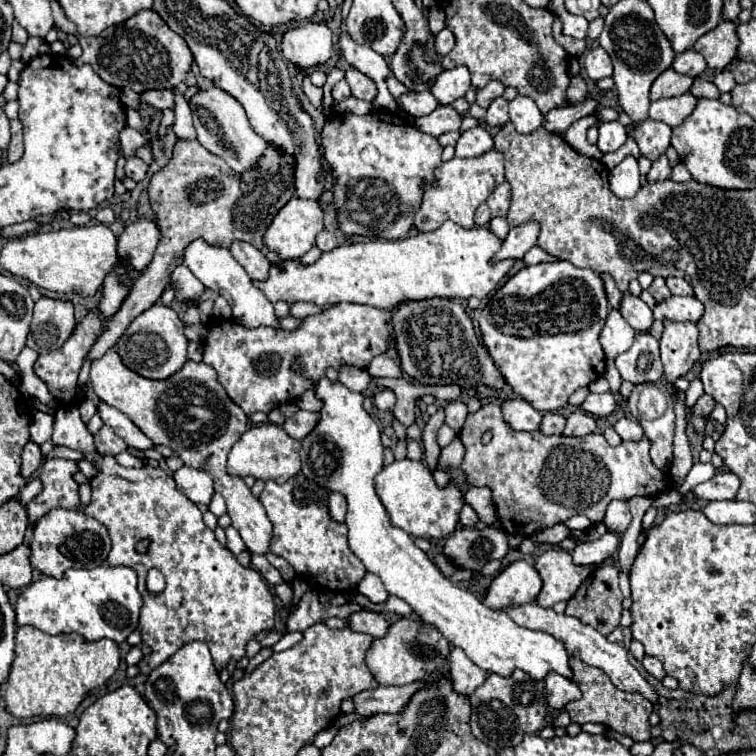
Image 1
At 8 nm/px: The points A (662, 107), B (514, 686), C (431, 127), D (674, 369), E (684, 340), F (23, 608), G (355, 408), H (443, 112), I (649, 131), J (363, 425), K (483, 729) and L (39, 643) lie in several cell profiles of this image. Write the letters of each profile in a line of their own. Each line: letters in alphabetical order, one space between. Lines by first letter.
A
B K
C H
D E
F
G J
I
L

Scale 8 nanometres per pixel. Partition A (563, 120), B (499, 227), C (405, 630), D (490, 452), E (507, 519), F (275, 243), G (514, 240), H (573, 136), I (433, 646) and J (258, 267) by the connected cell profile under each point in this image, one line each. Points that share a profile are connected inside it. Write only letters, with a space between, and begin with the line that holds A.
A
B
C I
D E
F
G
H
J

